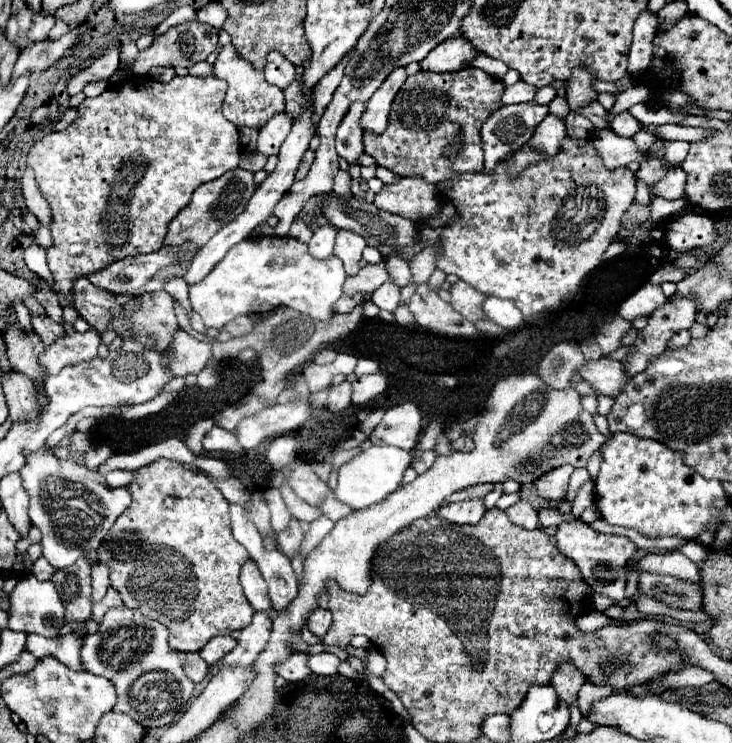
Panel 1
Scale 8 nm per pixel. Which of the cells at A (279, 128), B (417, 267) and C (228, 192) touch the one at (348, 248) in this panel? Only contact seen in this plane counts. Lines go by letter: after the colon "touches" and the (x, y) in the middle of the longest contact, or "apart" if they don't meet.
A: apart
B: apart
C: apart

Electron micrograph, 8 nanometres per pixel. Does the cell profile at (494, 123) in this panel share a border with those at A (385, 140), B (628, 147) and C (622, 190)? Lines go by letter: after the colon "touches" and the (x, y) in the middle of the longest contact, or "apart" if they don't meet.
A: touches (480, 136)
B: apart
C: touches (495, 163)

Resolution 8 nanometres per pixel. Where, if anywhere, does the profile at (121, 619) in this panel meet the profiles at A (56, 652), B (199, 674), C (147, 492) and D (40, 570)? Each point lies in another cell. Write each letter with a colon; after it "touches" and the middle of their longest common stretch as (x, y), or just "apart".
A: touches (80, 654)
B: touches (186, 673)
C: touches (157, 621)
D: apart

